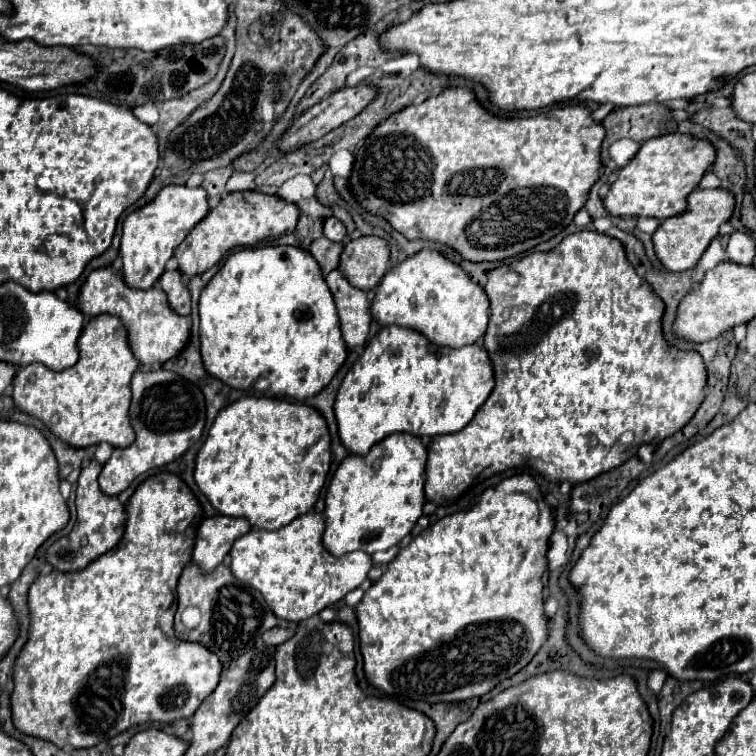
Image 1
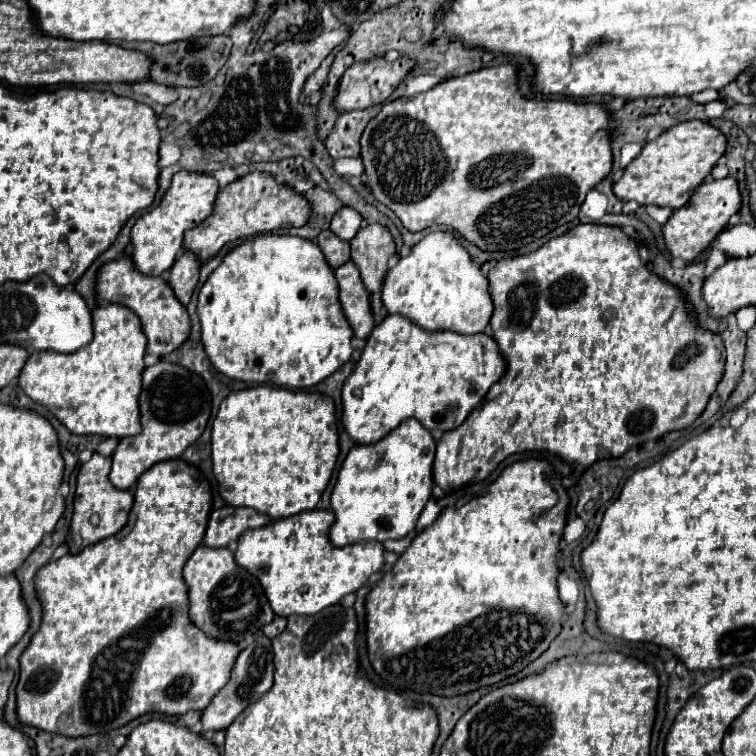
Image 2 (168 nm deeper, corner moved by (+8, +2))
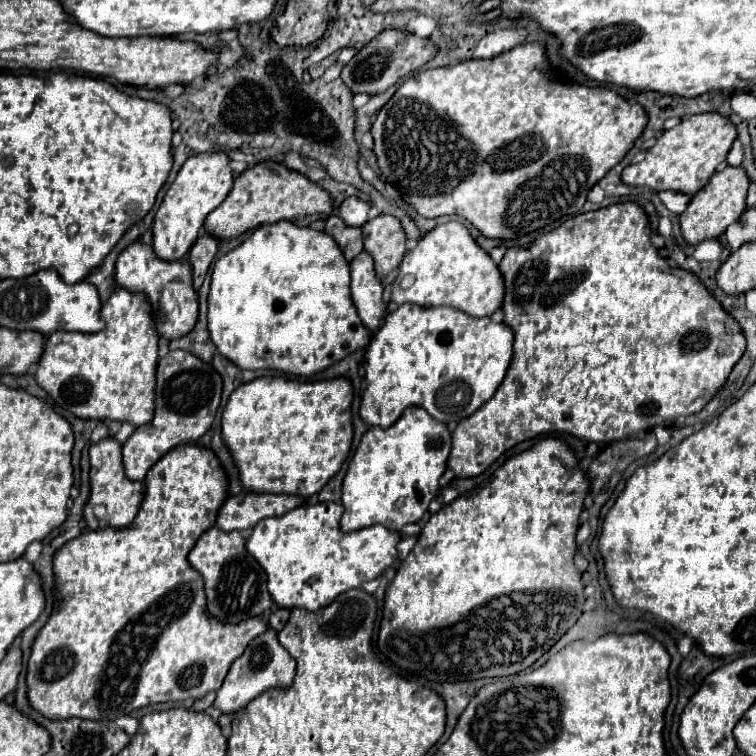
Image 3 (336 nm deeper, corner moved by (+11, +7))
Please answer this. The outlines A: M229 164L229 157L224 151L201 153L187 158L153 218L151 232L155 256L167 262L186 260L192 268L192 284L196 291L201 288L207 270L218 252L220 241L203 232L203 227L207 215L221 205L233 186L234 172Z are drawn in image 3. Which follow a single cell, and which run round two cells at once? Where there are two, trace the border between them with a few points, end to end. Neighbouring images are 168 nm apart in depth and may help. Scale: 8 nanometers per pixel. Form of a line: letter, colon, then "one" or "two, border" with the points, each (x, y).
A: two, border (202, 232), (194, 239), (186, 253), (185, 259)

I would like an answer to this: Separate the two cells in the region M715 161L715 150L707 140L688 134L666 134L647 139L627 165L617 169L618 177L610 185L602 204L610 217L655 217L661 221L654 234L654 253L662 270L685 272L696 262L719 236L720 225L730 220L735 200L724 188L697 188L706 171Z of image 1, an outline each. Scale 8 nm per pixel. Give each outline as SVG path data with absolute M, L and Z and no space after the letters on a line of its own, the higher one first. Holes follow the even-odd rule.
M680 132L647 139L647 142L641 144L638 153L628 161L628 164L616 170L618 177L610 185L606 196L602 198L602 204L610 217L621 217L622 219L655 217L662 222L663 219L680 215L686 210L688 195L697 188L706 171L711 168L713 161L715 161L715 150L707 140Z
M696 188L687 197L686 210L680 215L663 219L654 234L654 253L662 270L668 272L685 272L695 267L696 262L708 248L711 241L719 236L720 225L730 220L735 207L735 200L730 190L724 188Z

